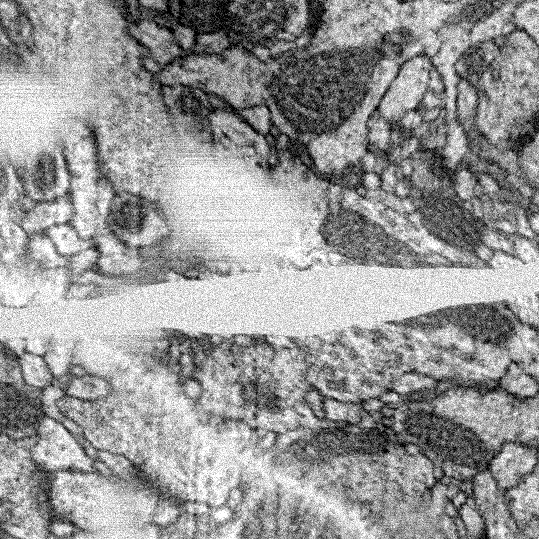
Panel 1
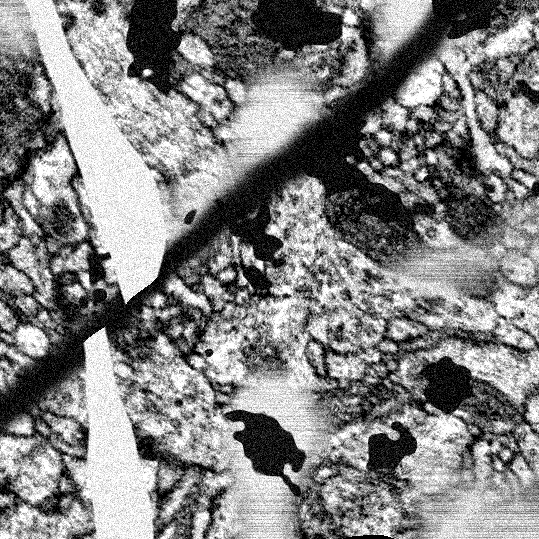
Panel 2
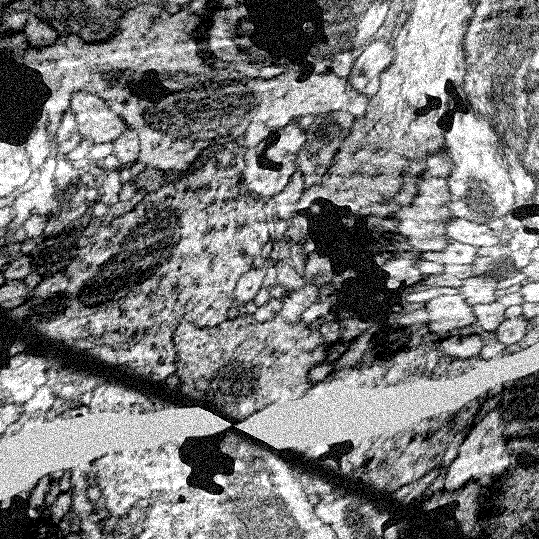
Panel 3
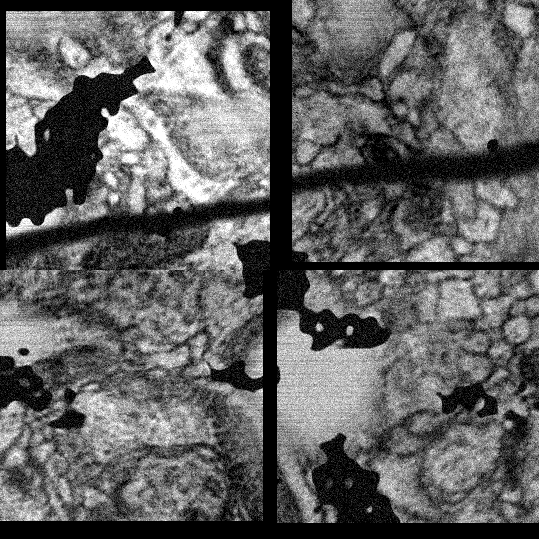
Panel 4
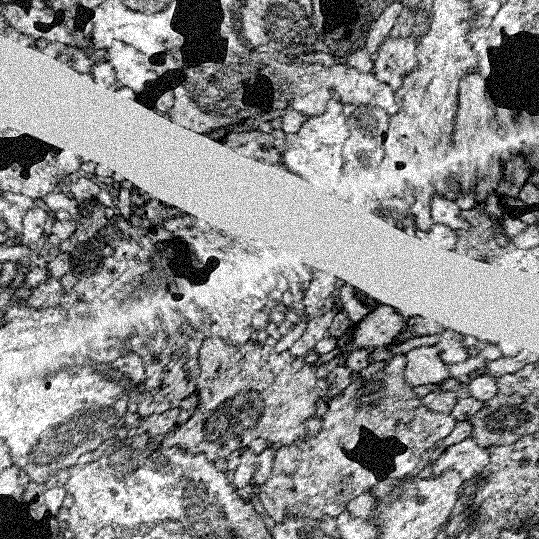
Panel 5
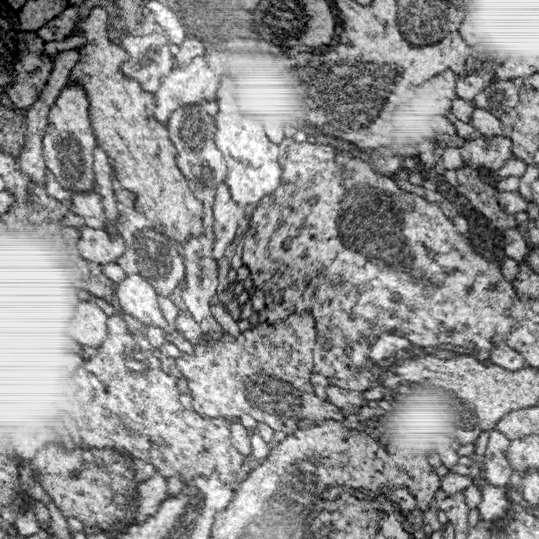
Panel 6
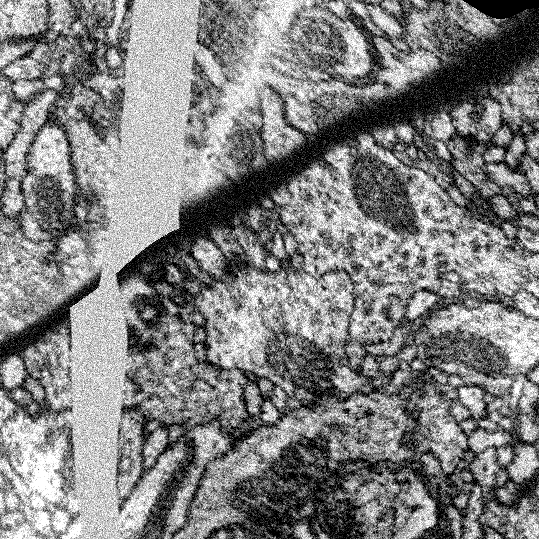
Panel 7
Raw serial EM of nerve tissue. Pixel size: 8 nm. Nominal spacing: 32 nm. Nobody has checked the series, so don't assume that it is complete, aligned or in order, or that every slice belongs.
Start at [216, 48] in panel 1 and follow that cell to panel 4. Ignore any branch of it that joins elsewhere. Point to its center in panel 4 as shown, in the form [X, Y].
[335, 87]

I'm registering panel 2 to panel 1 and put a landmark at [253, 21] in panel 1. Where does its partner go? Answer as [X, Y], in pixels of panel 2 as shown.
[305, 66]

